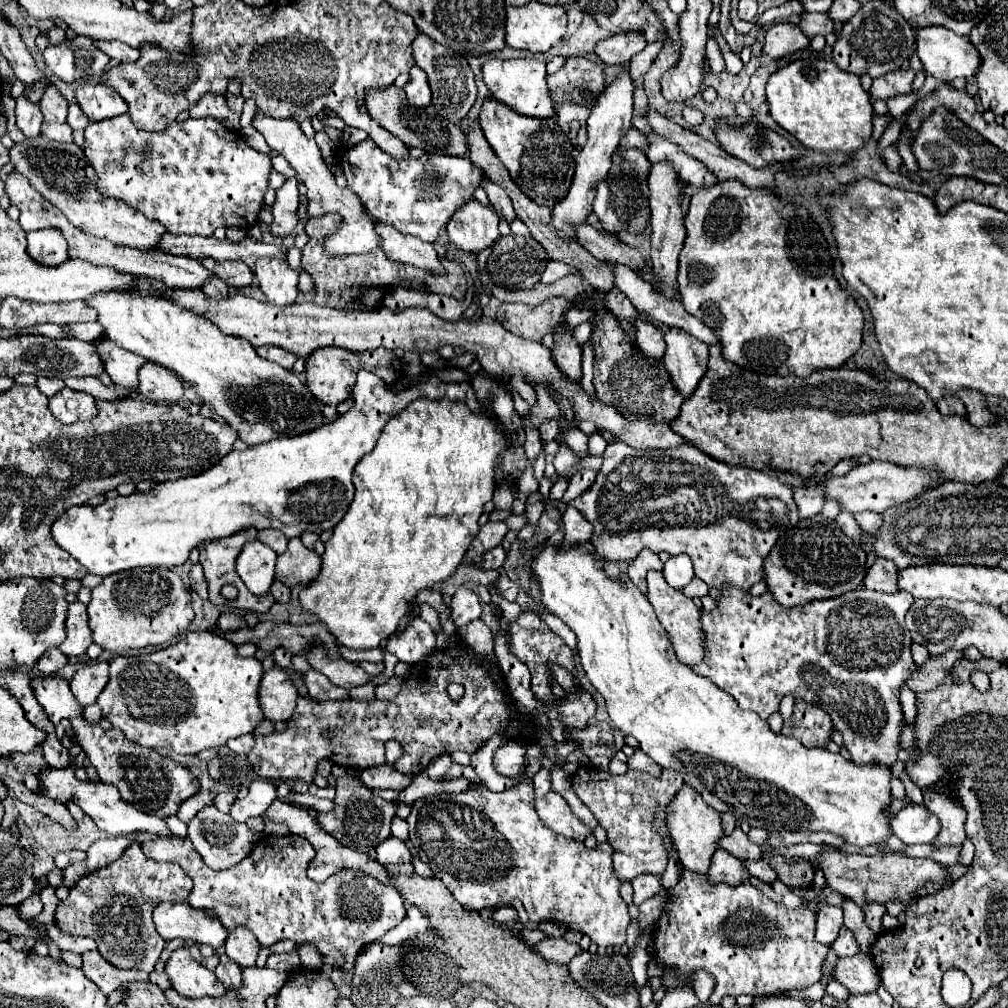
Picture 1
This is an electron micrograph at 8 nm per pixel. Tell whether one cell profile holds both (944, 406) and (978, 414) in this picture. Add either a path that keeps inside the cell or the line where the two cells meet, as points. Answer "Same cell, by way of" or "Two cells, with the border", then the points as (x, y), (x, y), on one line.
Two cells, with the border (956, 396), (957, 398), (959, 398), (959, 400), (962, 400), (963, 404), (965, 404), (965, 406), (967, 407), (968, 417)

